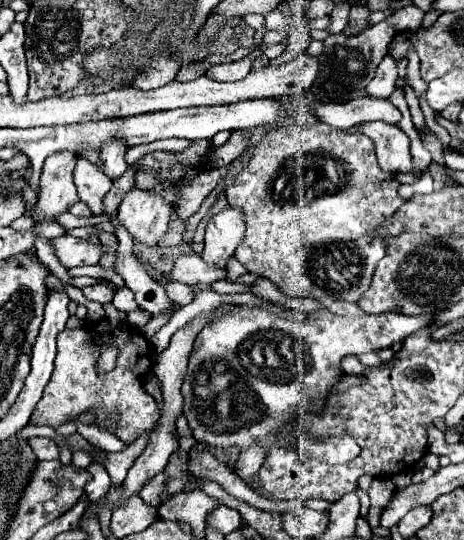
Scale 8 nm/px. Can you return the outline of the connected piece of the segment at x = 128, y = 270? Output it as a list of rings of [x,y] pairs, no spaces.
[[[111,217],[111,223],[117,225],[117,259],[115,259],[115,271],[123,277],[125,285],[135,293],[135,301],[141,309],[149,311],[153,317],[165,315],[167,309],[171,309],[171,301],[165,295],[163,287],[155,283],[147,271],[147,267],[137,259],[133,251],[133,239],[131,235],[119,225],[117,217]]]

